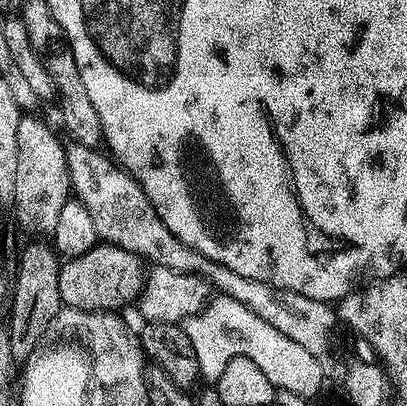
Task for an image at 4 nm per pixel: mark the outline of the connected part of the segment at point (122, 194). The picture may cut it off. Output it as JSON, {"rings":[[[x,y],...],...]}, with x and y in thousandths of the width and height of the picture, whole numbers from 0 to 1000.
{"rings":[[[177,352],[162,367],[162,389],[167,394],[170,446],[182,485],[206,498],[214,522],[221,525],[224,542],[233,549],[233,571],[241,589],[260,603],[287,606],[297,616],[329,626],[337,633],[364,640],[373,653],[405,658],[413,665],[430,667],[435,675],[484,677],[511,695],[516,707],[545,732],[585,739],[587,749],[607,756],[622,776],[636,778],[641,788],[661,798],[678,815],[690,818],[708,835],[722,837],[742,850],[747,860],[784,897],[791,919],[808,921],[818,906],[818,882],[813,877],[813,828],[818,808],[828,800],[828,773],[816,751],[794,741],[764,739],[762,732],[744,729],[740,722],[720,722],[713,714],[681,714],[671,704],[656,702],[646,692],[617,690],[612,682],[597,682],[568,660],[538,650],[533,643],[499,631],[494,623],[474,616],[459,603],[450,603],[435,584],[391,542],[388,525],[378,507],[361,493],[359,475],[349,458],[314,426],[297,416],[290,401],[283,401],[265,382],[248,377],[231,362]]]}

